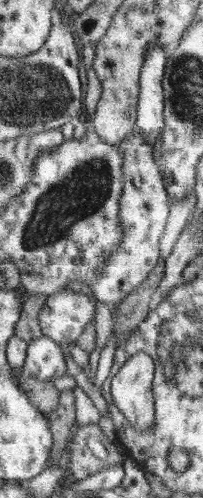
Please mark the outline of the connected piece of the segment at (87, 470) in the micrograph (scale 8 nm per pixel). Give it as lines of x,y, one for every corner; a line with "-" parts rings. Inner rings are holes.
89,423
77,429
73,442
71,478
75,481
97,474
111,466
124,462
123,456
117,451
114,441
107,441
101,425

